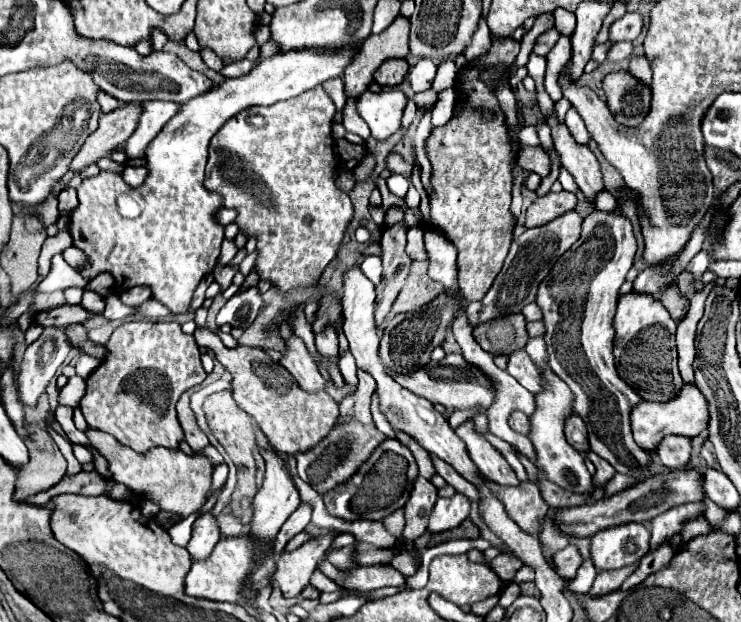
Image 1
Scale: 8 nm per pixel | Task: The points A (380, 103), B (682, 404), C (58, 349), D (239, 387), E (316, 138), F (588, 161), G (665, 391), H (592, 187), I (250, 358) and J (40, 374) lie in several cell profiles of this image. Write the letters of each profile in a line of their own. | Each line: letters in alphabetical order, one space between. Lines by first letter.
A
B
C J
D I
E
F H
G

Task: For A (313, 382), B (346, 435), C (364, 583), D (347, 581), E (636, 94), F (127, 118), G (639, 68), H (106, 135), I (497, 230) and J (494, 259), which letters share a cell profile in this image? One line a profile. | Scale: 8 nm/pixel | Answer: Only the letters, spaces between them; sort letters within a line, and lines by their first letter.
A
B
C D
E
F H
G
I J

